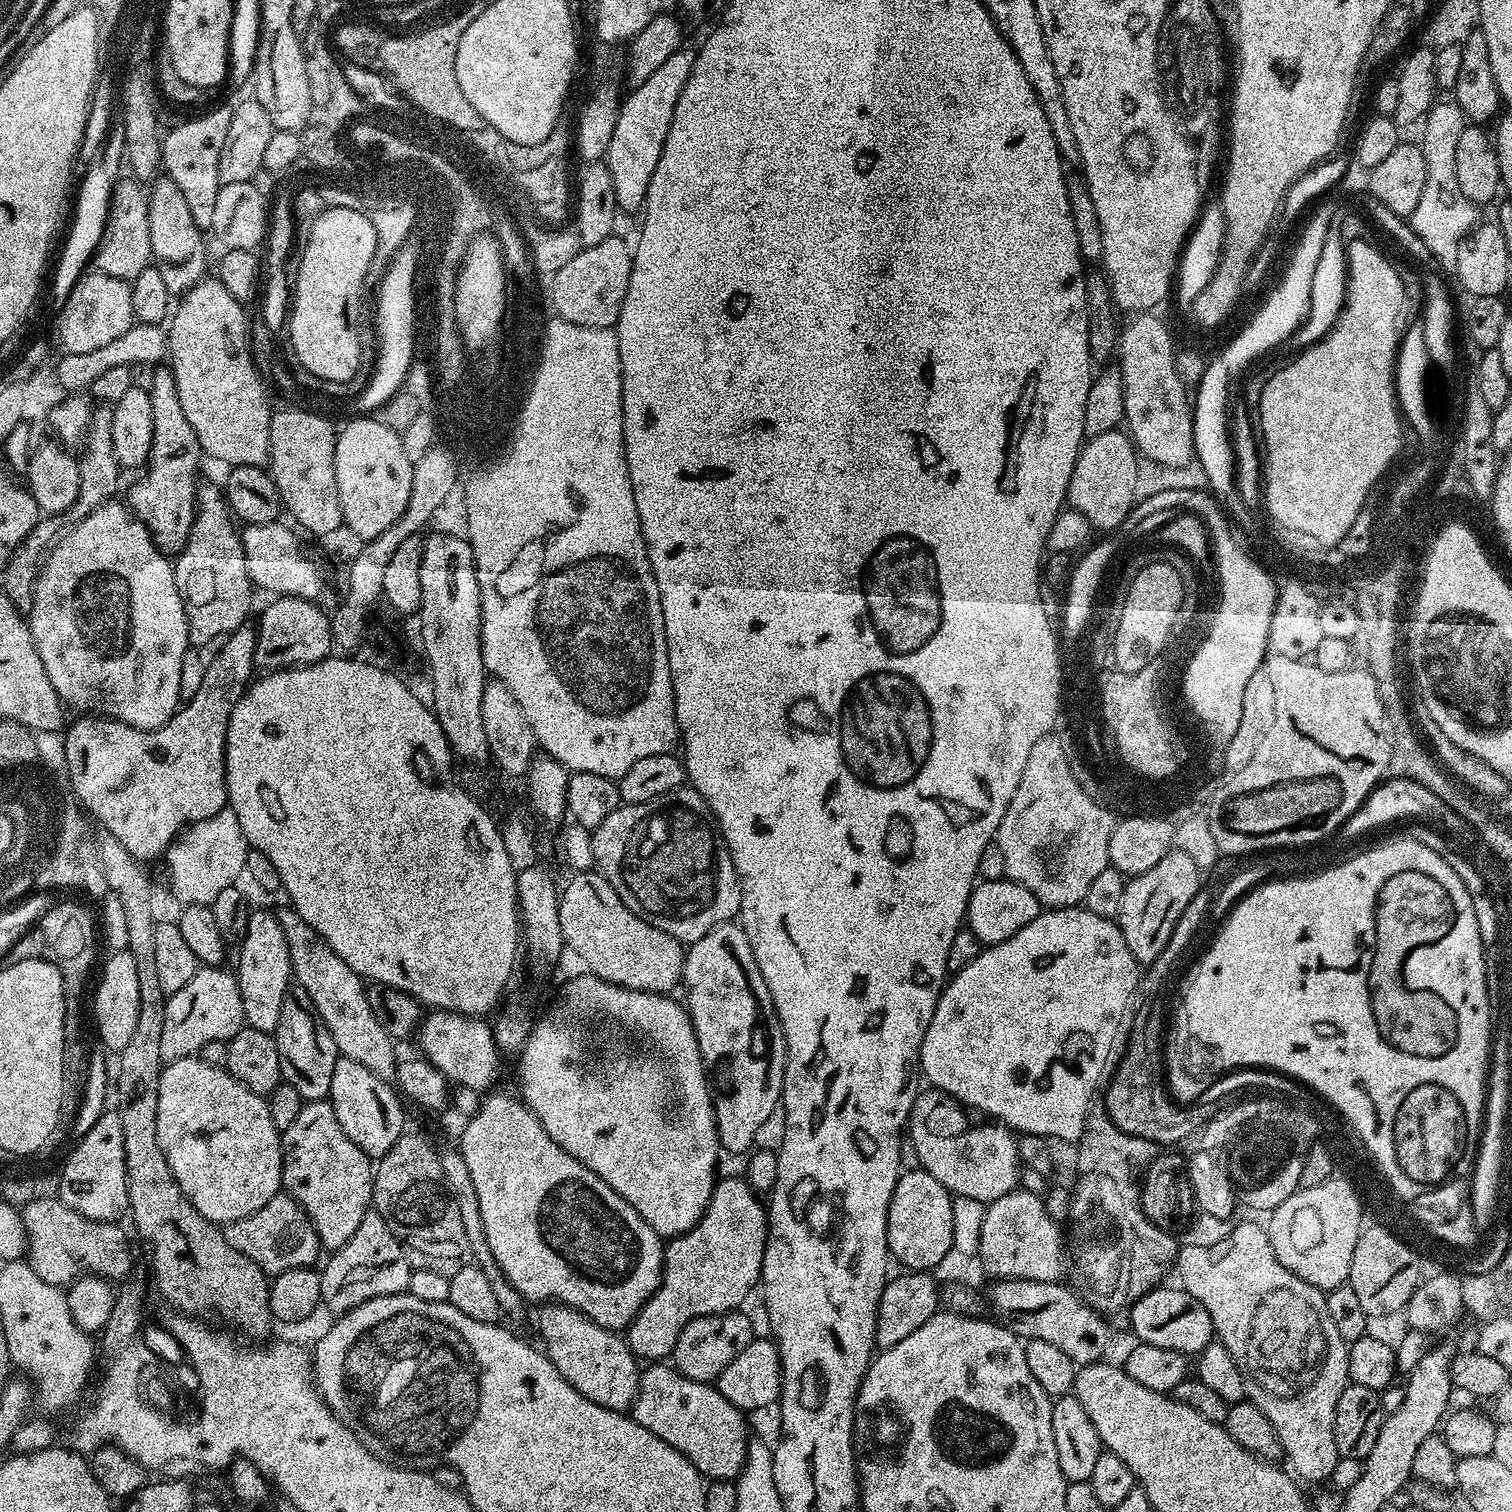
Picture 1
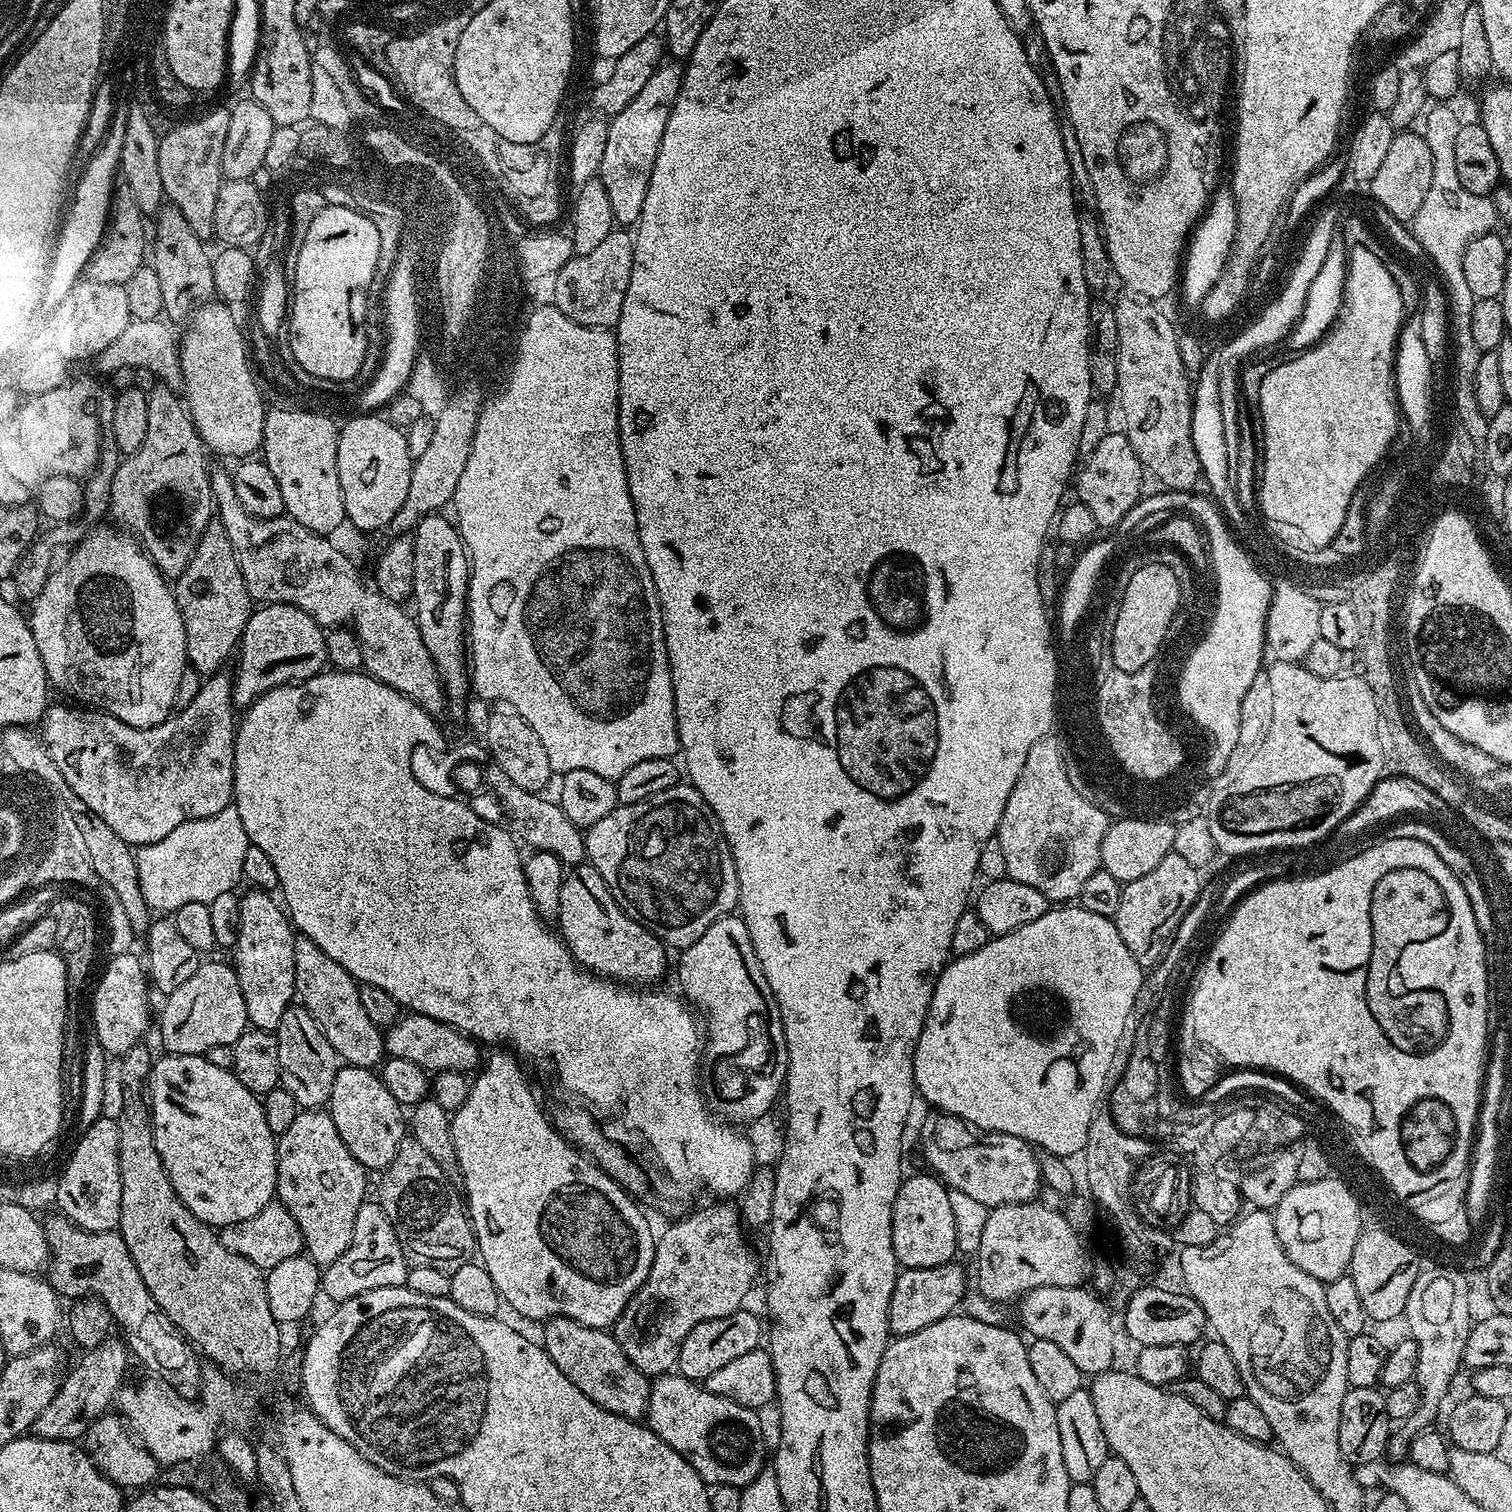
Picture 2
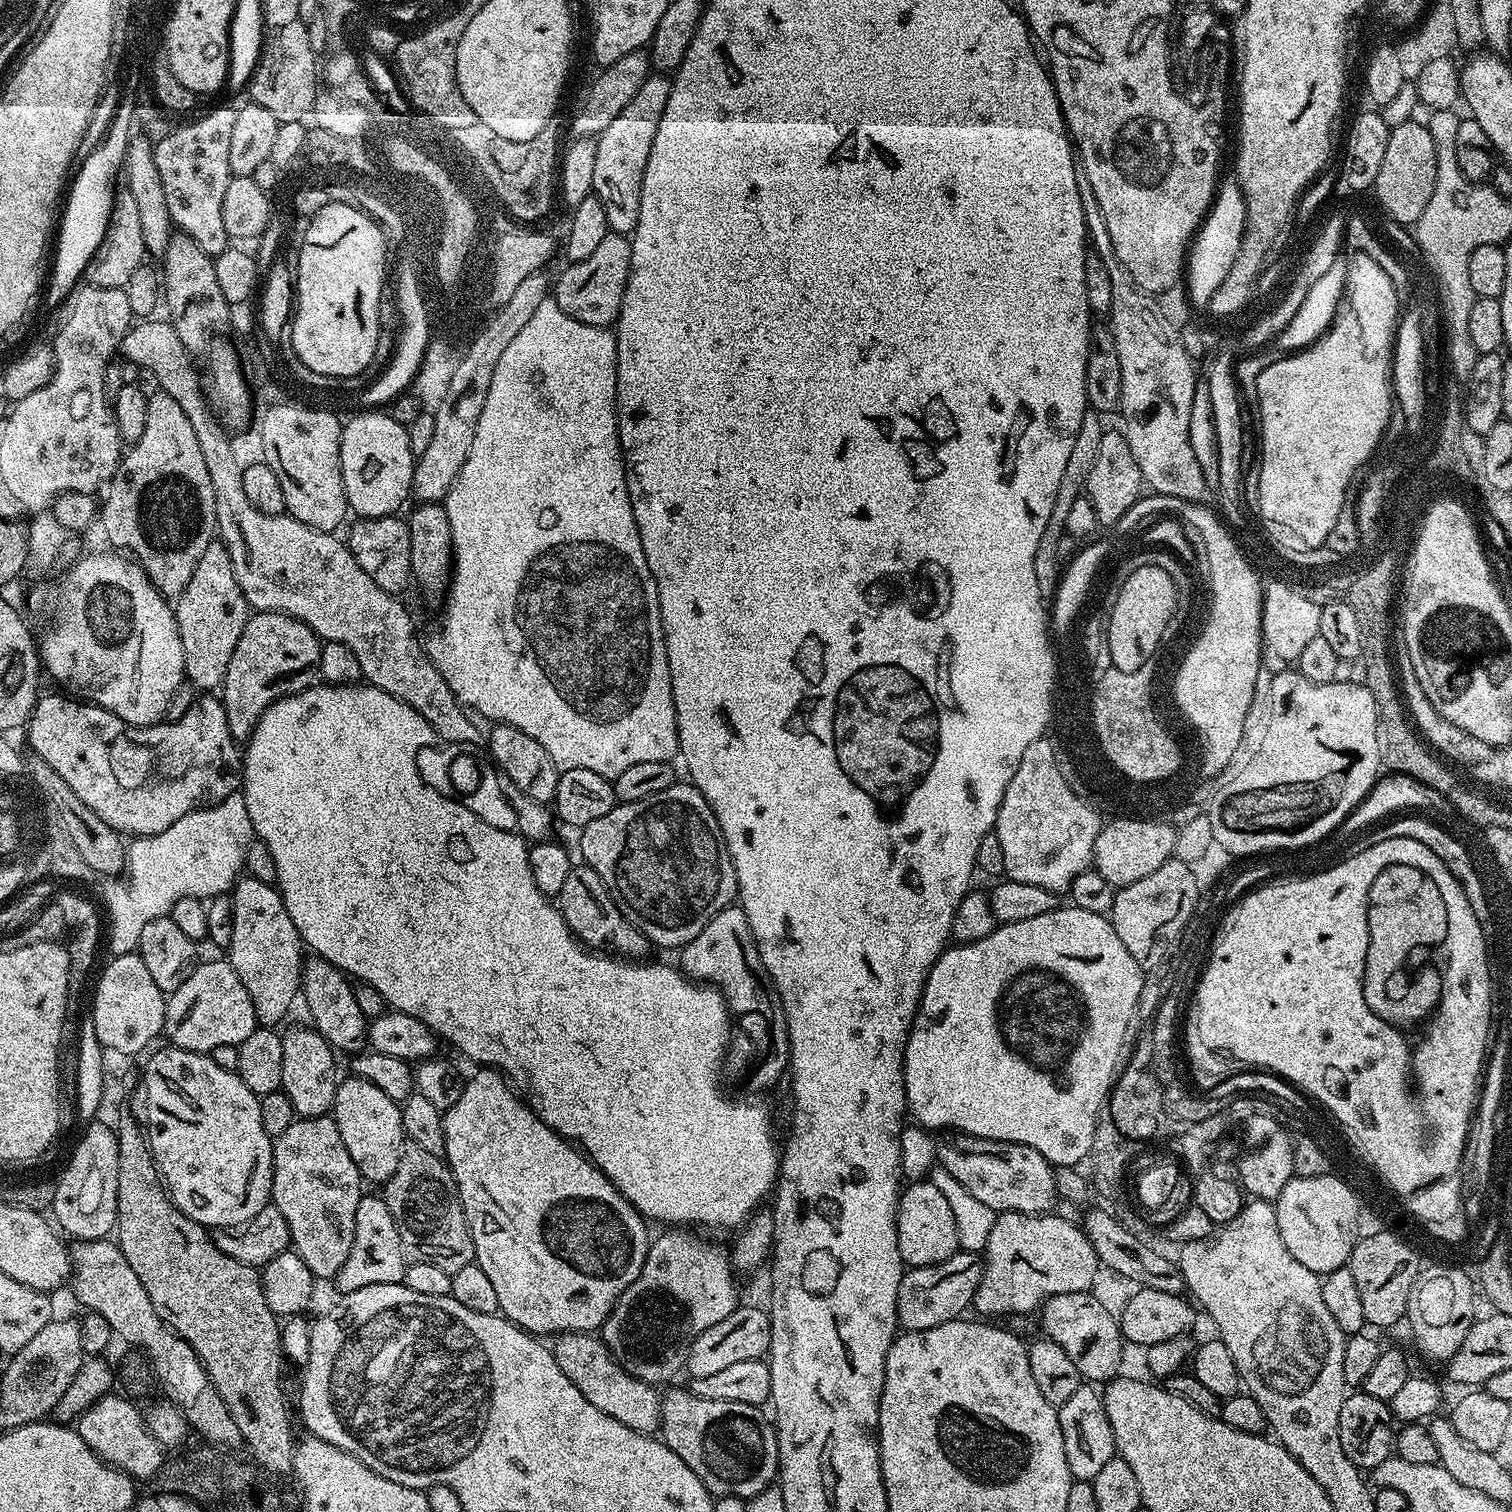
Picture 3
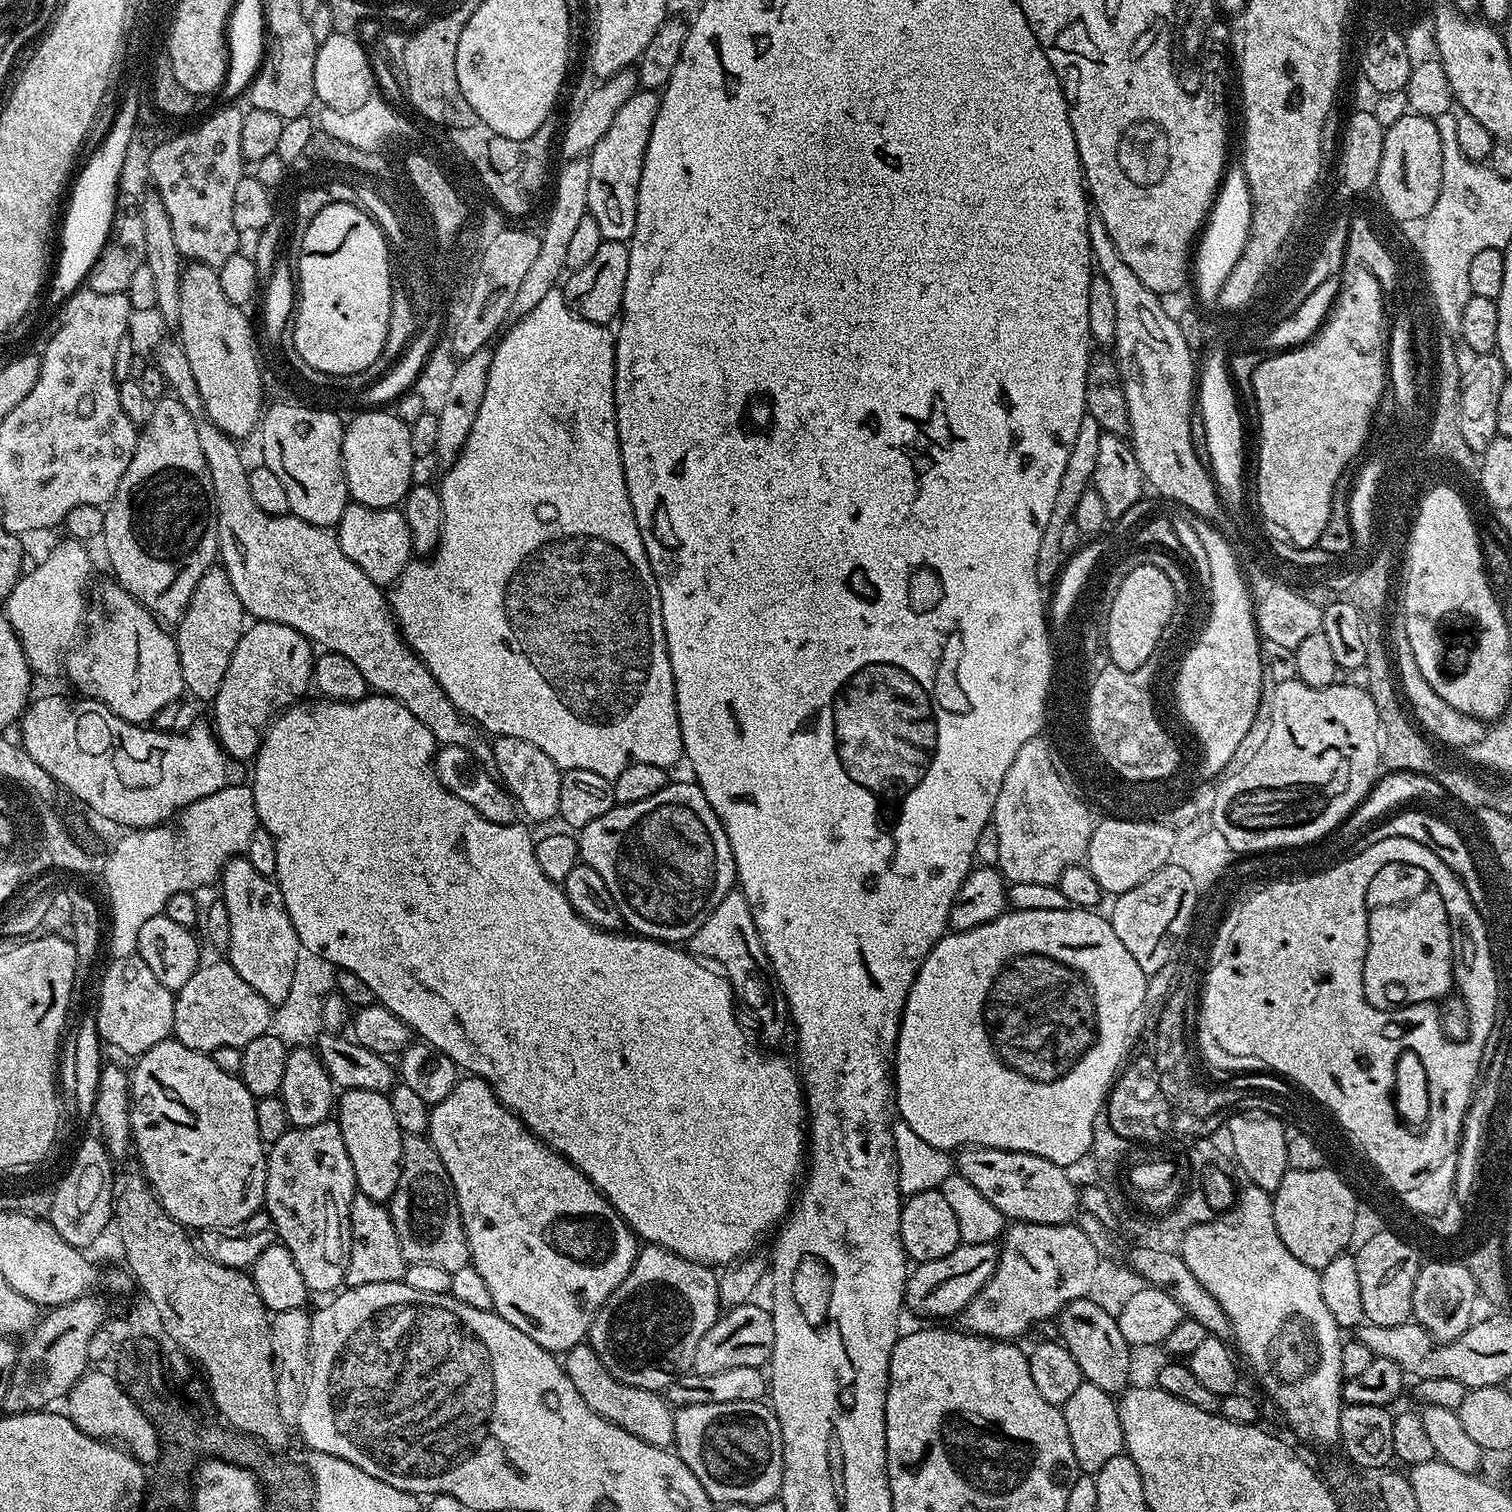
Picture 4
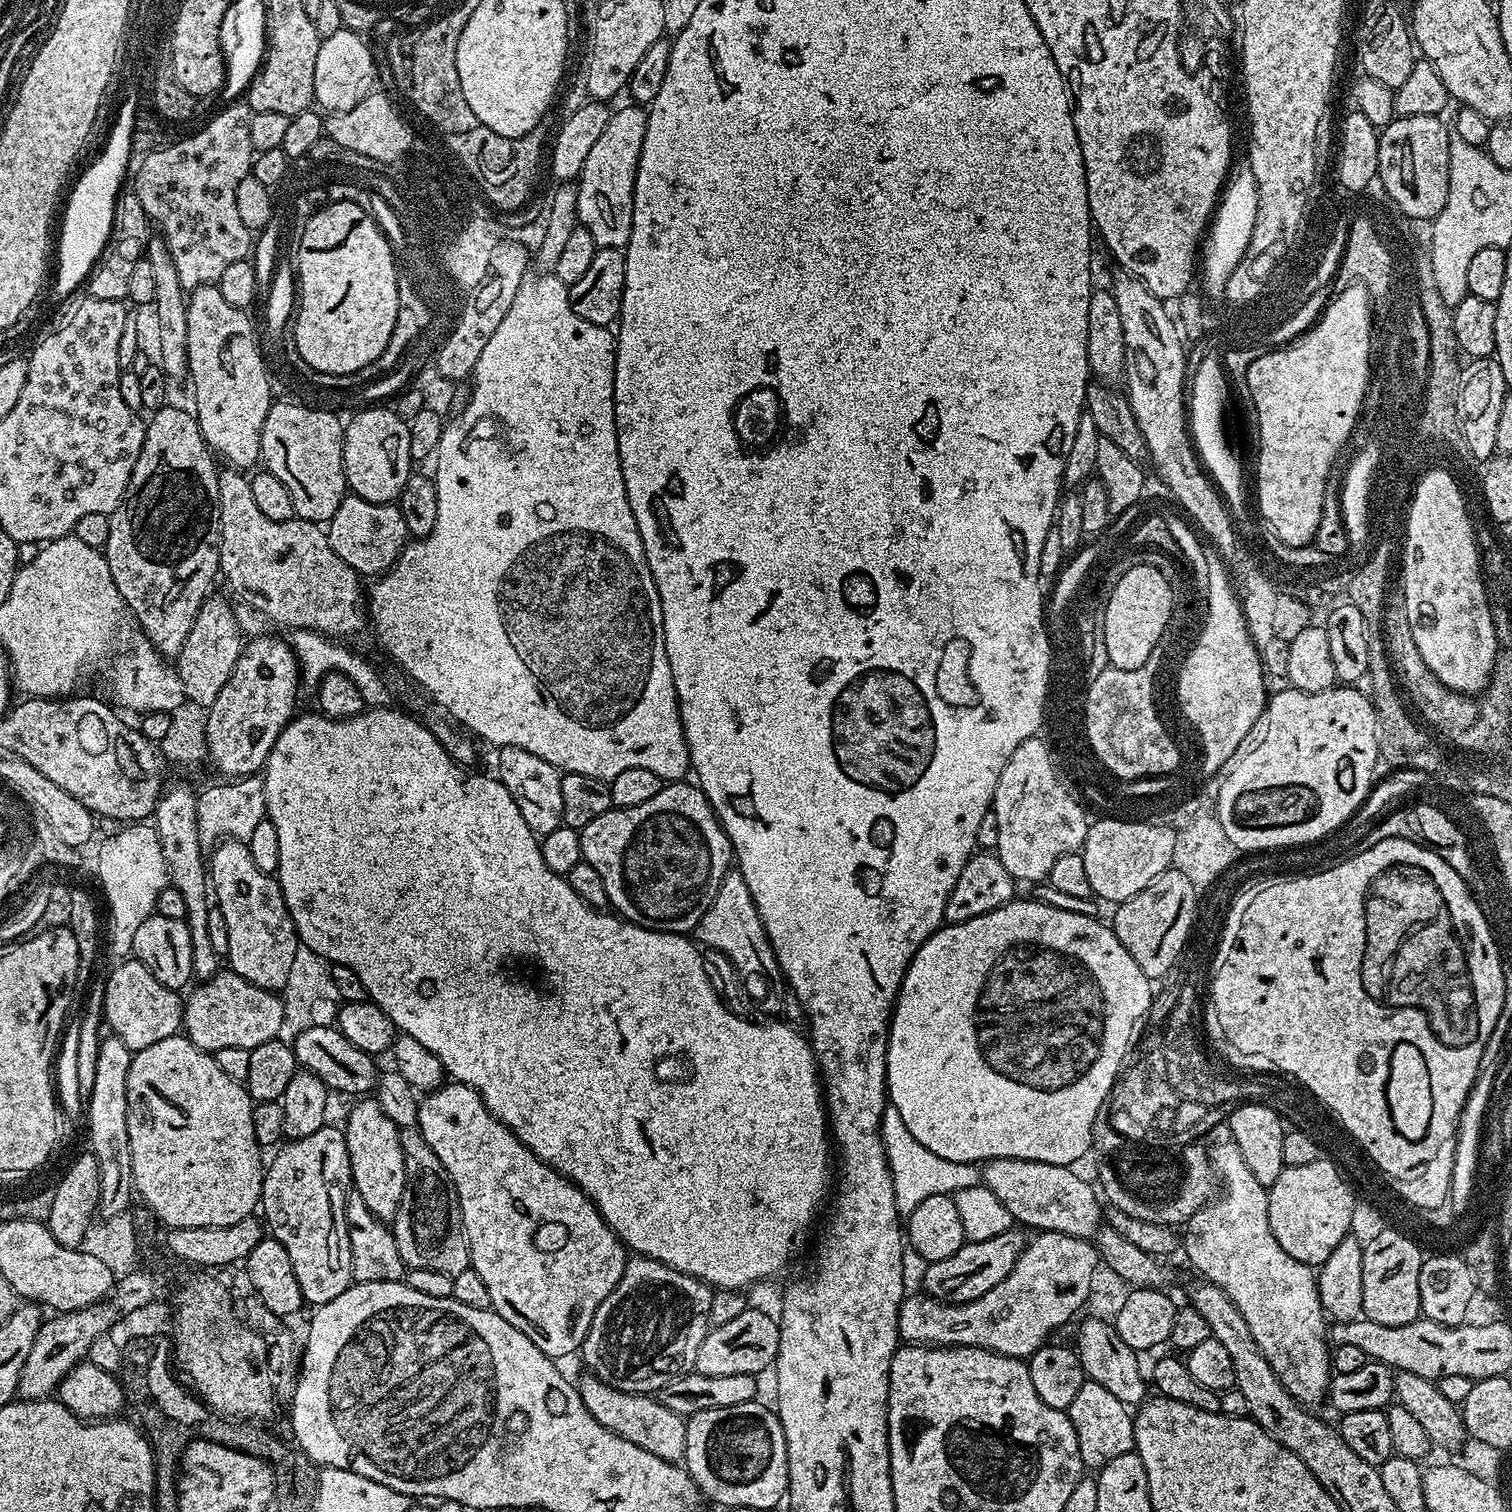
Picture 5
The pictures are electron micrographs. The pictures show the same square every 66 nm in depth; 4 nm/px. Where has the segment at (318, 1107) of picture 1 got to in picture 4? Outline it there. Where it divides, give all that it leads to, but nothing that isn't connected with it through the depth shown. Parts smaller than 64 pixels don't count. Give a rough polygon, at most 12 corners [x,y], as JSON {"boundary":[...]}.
{"boundary":[[332,1118],[267,1153],[263,1211],[309,1293],[350,1262],[354,1166]]}

